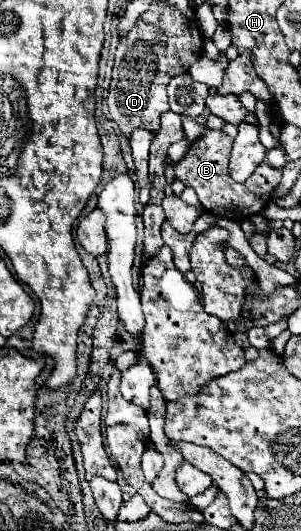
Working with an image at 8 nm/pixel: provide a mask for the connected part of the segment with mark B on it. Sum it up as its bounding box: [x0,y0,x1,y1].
[173,129,281,221]

